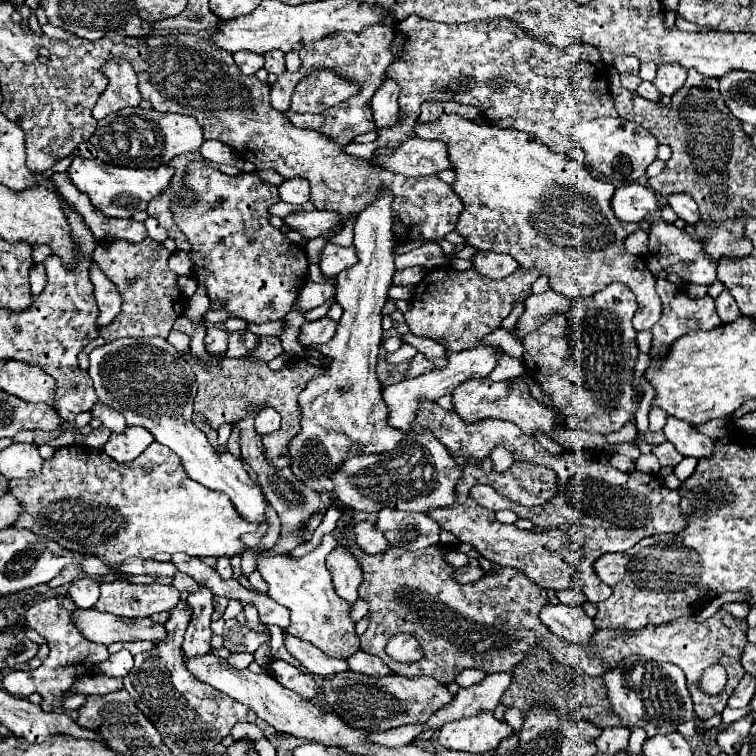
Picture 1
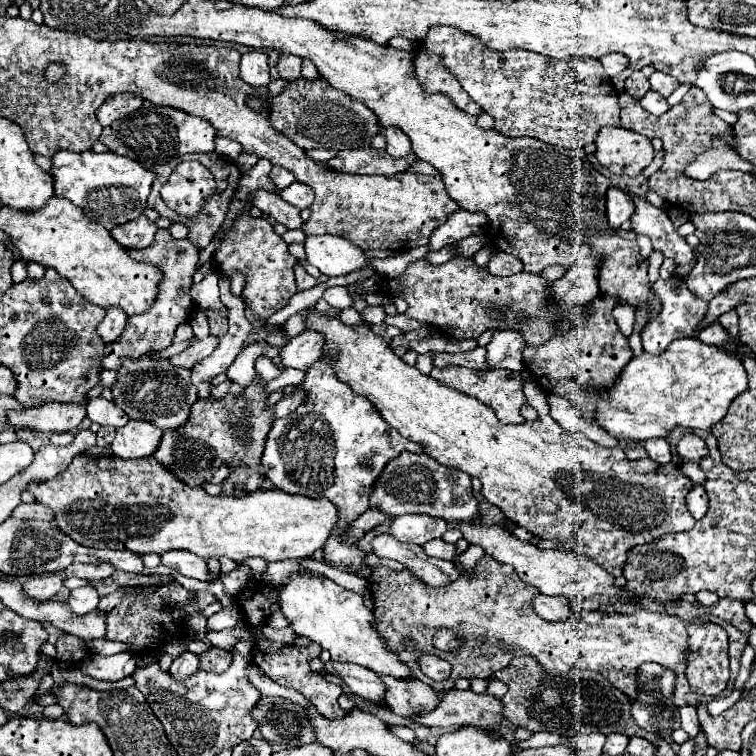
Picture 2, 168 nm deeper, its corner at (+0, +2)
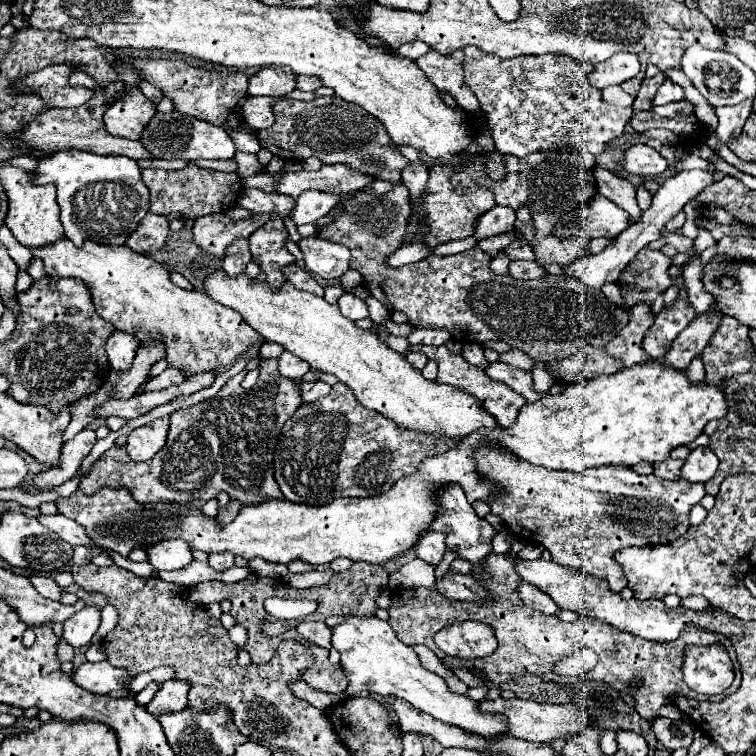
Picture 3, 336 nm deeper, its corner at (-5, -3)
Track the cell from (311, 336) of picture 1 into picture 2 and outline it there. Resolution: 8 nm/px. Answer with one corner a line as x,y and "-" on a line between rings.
305,329
297,337
293,337
283,349
281,349
281,363
285,367
295,367
301,371
307,371
321,355
323,355
323,343
325,335
313,329

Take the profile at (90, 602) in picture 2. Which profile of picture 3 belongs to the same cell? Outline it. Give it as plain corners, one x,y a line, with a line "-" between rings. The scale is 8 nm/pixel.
86,606
82,612
76,612
72,618
66,620
62,638
72,648
88,646
94,632
98,630
98,624
100,624
100,610
96,606

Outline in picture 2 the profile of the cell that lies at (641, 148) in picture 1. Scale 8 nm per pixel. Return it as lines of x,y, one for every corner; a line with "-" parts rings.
601,127
595,147
595,157
607,171
629,177
637,177
655,155
651,139
625,127

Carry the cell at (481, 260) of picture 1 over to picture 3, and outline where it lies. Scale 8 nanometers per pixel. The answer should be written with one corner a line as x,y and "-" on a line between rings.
524,260
510,262
510,276
512,276
512,278
530,280
530,278
546,276
546,274
548,274
548,272
546,272
538,262
524,262

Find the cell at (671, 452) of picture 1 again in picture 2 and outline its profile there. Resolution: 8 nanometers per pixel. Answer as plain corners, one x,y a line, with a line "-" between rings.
649,439
643,447
647,449
647,455
649,455
653,461
661,463
661,465
669,463
671,457
673,457
673,455
671,455
671,447
669,447
669,443
667,443
665,439

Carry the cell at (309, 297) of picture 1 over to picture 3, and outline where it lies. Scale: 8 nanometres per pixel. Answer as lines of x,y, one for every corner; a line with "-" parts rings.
342,294
340,300
338,300
338,308
350,320
368,318
368,306
366,306
366,302
360,300
360,298
356,298
354,294

